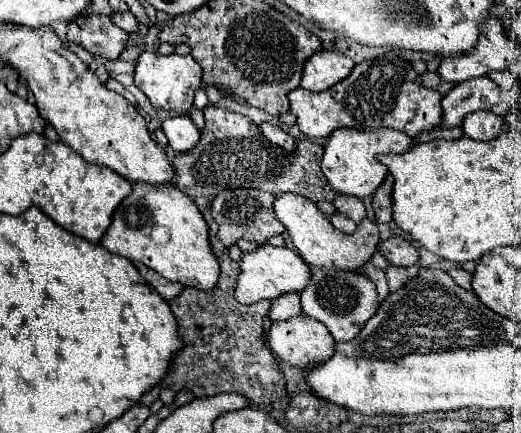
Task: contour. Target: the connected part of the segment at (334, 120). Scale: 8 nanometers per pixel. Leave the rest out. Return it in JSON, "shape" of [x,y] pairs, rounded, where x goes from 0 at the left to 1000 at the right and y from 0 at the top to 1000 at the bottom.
{"shape":[[[727,134],[727,139],[701,139],[685,148],[662,185],[655,185],[651,194],[643,194],[639,203],[624,212],[593,212],[582,203],[566,203],[562,212],[555,212],[551,226],[559,240],[559,259],[570,268],[574,300],[589,309],[593,319],[628,319],[639,300],[658,296],[658,291],[685,296],[685,300],[720,300],[720,296],[743,291],[743,296],[770,300],[785,314],[804,314],[816,300],[831,300],[846,282],[846,226],[850,222],[839,208],[812,203],[808,176],[774,134],[750,134],[750,139]]]}

